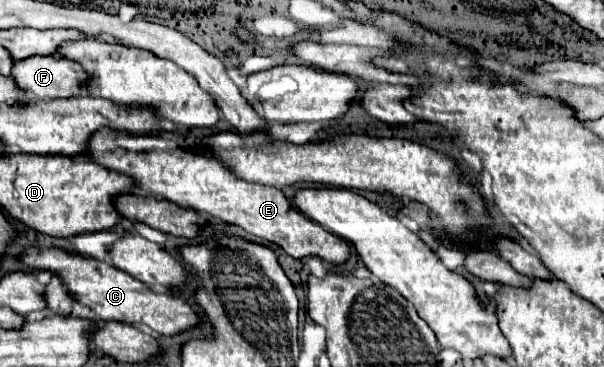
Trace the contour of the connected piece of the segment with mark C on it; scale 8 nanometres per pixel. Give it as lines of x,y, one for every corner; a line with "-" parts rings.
28,248
28,252
22,256
22,262
26,266
42,268
42,270
58,274
62,278
64,286
76,296
76,300
80,304
86,304
88,308
92,308
100,320
124,322
124,324
146,324
148,328
156,330
162,336
176,336
176,334
196,328
200,324
198,314
194,312
194,308
188,302
168,296
168,294
152,292
140,280
134,280
132,276
124,274
122,270
118,270
106,262
100,262
96,258
68,254
58,248
50,248
50,250

